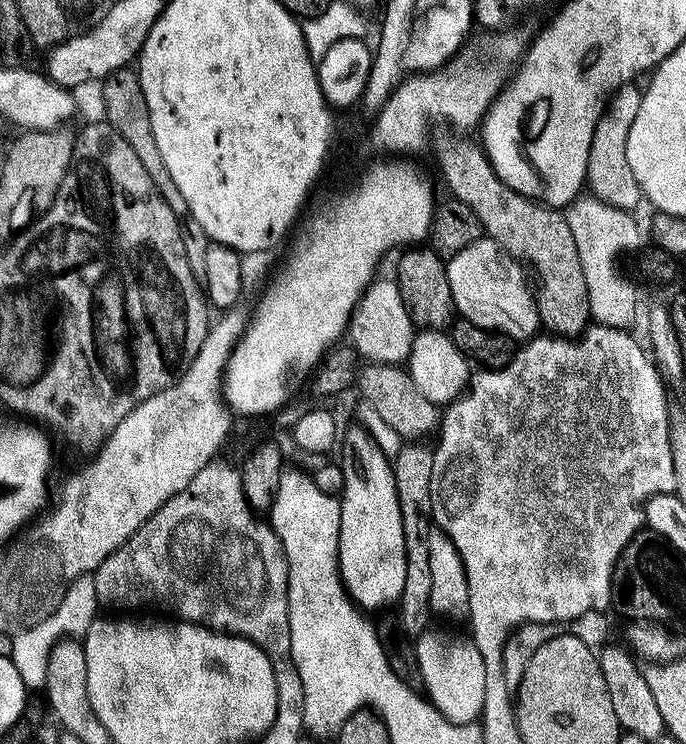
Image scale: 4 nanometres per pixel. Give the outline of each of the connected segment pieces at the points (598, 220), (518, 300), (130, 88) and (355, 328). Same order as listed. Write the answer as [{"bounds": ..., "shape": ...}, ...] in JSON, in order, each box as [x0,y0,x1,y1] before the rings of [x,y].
[{"bounds":[564,194,640,329],"shape":[[[591,194],[578,196],[564,210],[564,218],[568,222],[568,226],[574,237],[576,250],[578,250],[578,259],[580,259],[580,266],[582,267],[582,273],[586,281],[591,319],[596,324],[605,325],[610,329],[629,329],[632,326],[630,324],[636,318],[636,312],[638,310],[638,294],[636,288],[620,272],[617,264],[621,250],[624,252],[634,250],[640,244],[640,228],[634,216],[631,211],[609,205]]]},{"bounds":[447,238,541,342],"shape":[[[489,238],[475,240],[466,250],[451,253],[447,261],[450,294],[463,319],[490,328],[513,342],[527,342],[541,327],[533,285],[524,277],[526,268]]]},{"bounds":[101,68,189,218],"shape":[[[130,68],[120,69],[104,78],[101,83],[102,100],[106,110],[105,119],[107,123],[115,126],[122,134],[126,142],[134,149],[134,154],[141,159],[142,166],[150,175],[157,190],[164,197],[167,205],[174,210],[176,216],[184,218],[189,215],[186,200],[179,193],[178,186],[174,183],[174,178],[170,177],[170,170],[163,161],[162,154],[159,153],[158,144],[154,139],[154,132],[150,126],[150,116],[148,107],[145,104],[144,91],[141,90],[139,75]]]},{"bounds":[346,279,414,365],"shape":[[[373,279],[367,290],[360,295],[356,309],[352,311],[346,329],[347,339],[356,353],[373,364],[403,365],[411,354],[414,325],[395,279]]]}]

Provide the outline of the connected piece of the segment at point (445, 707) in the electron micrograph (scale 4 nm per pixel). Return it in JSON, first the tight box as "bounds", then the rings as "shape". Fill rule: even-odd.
{"bounds":[416,630,486,724],"shape":[[[428,630],[417,637],[416,658],[420,661],[420,672],[426,686],[425,693],[429,701],[443,714],[448,721],[455,724],[475,723],[481,714],[482,702],[485,701],[486,676],[482,656],[478,653],[476,645],[471,641],[462,642]]]}

